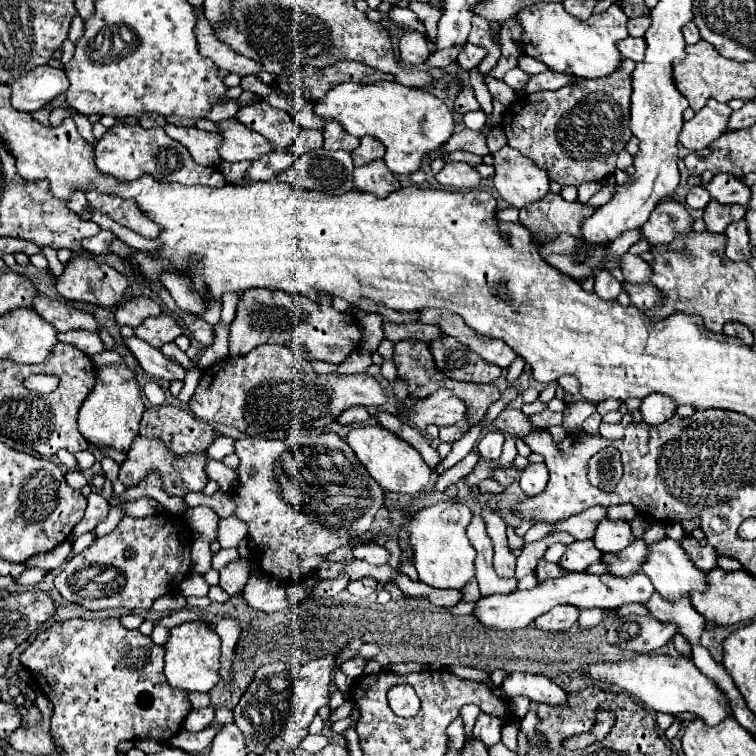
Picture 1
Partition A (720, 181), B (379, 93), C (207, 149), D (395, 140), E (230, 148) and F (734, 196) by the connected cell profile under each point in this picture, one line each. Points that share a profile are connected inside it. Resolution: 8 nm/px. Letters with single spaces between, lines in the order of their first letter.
A F
B D
C
E

